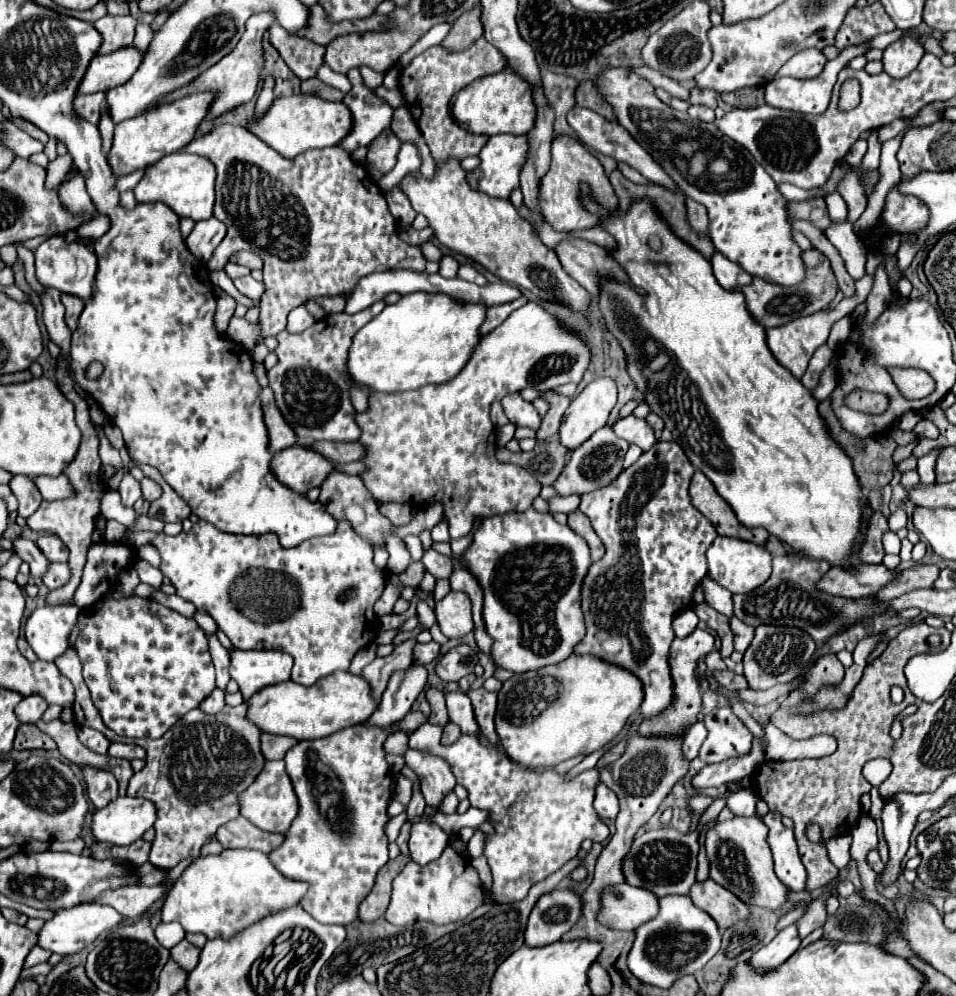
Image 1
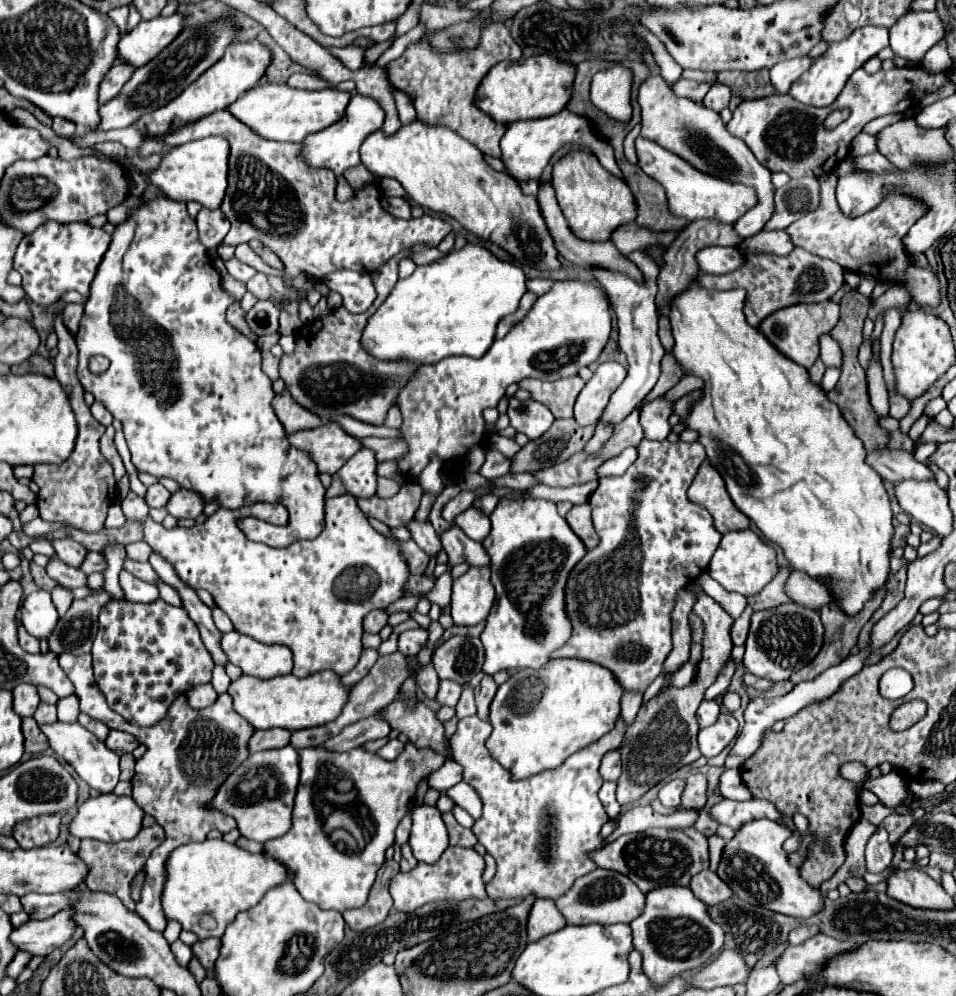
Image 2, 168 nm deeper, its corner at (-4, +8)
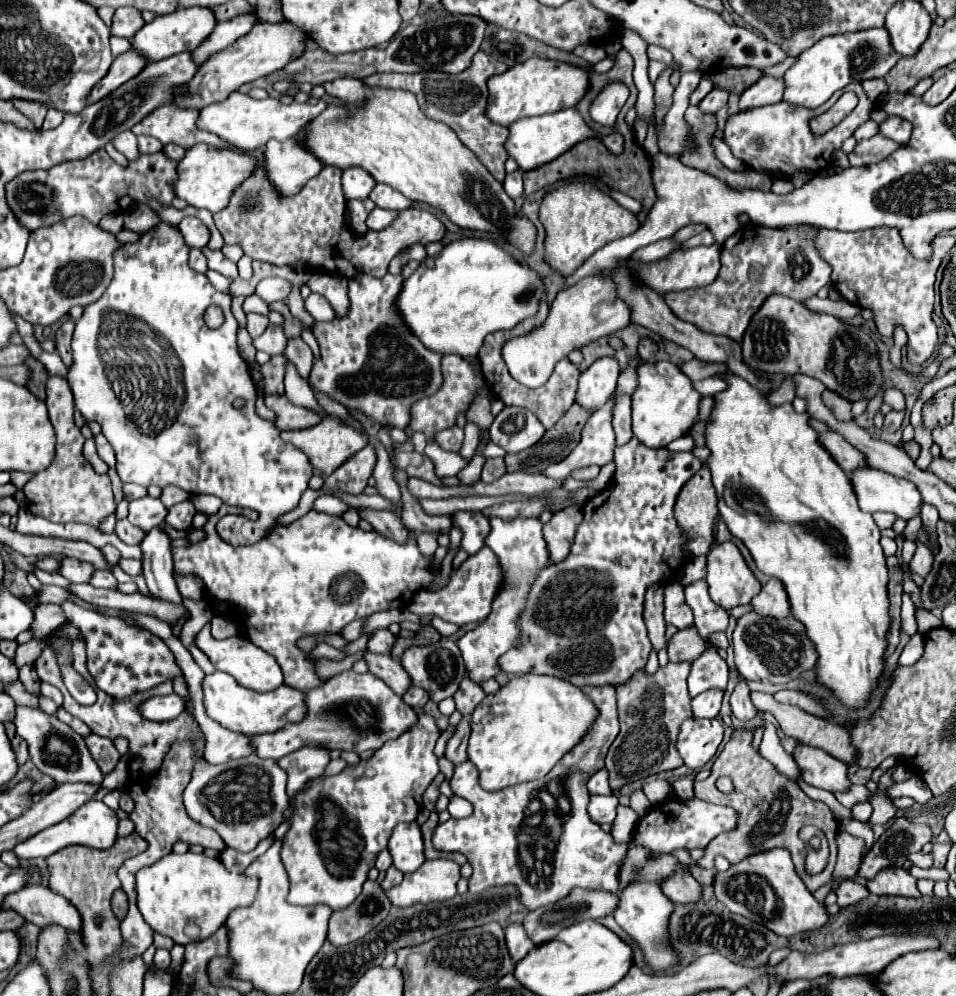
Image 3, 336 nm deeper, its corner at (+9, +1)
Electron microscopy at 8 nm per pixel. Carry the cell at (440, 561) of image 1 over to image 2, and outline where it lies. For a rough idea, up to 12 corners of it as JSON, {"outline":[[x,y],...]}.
{"outline":[[410,521],[416,545],[430,557],[442,551],[440,535],[430,521]]}

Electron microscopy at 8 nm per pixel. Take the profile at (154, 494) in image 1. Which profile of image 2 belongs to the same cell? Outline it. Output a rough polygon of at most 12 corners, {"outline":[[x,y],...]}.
{"outline":[[154,483],[148,487],[148,507],[164,507],[170,491]]}

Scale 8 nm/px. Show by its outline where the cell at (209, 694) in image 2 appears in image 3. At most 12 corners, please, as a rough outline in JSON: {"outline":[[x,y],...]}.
{"outline":[[177,694],[155,696],[141,702],[147,720],[177,718],[185,710]]}

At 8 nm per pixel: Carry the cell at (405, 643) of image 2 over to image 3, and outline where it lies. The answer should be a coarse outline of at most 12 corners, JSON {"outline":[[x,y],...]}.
{"outline":[[387,628],[369,636],[367,648],[389,654],[395,636]]}

